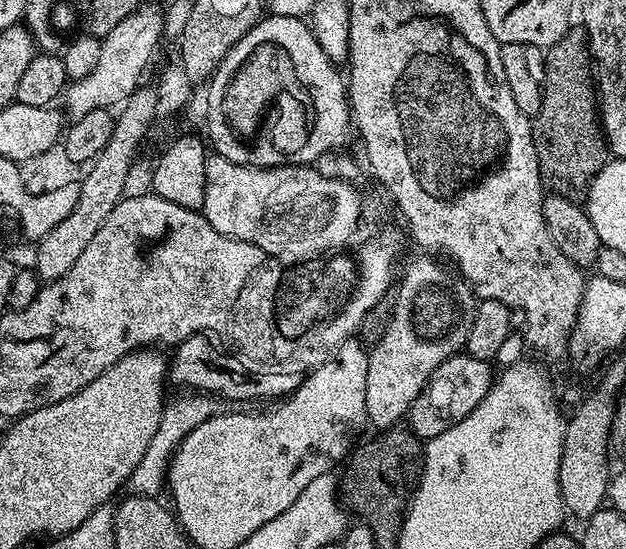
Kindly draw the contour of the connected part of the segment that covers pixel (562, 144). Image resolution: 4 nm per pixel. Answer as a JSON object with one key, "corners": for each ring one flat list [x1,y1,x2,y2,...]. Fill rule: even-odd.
{"corners":[[569,28,556,44,546,49,546,54,541,110,533,117,531,137,544,185,552,193,570,197,573,192,582,193,609,159,607,137,603,134,597,107,597,80,593,75,591,43,586,29]]}

